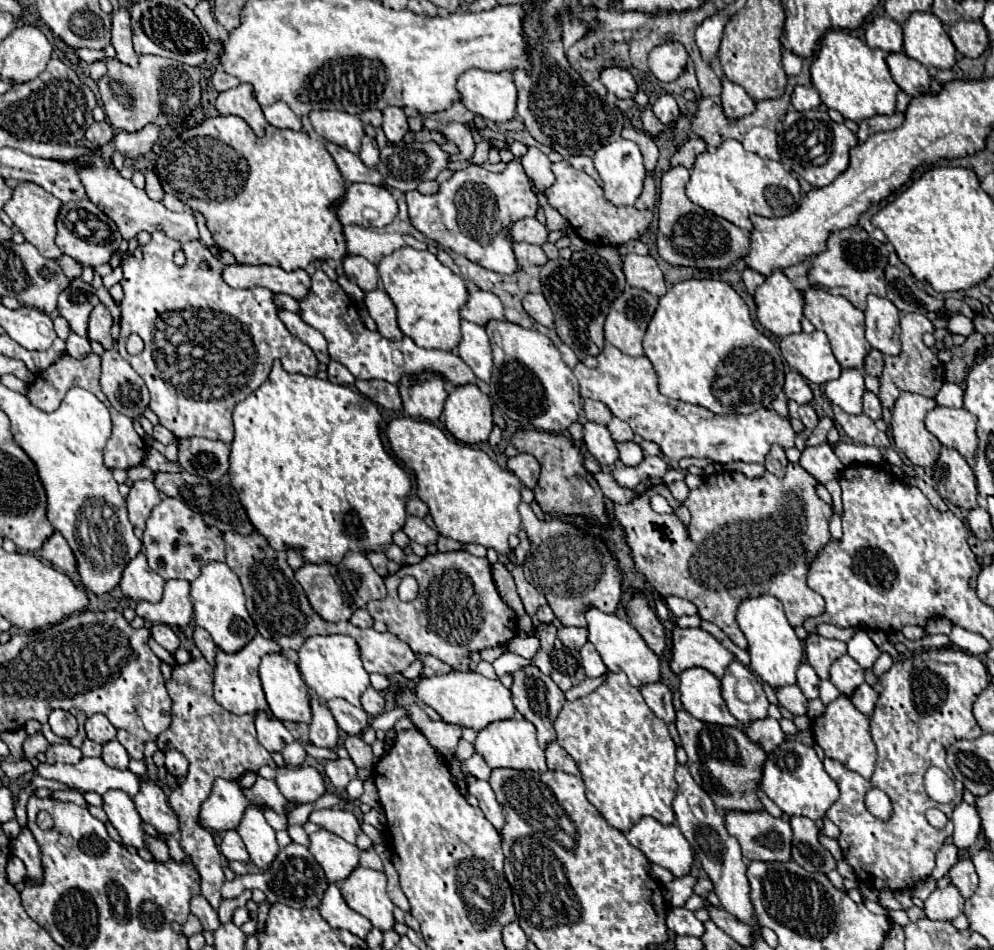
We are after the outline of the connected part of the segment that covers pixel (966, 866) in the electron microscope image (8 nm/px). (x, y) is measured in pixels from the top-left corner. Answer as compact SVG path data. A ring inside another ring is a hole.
M969 858L959 860L951 870L949 870L949 880L953 886L959 888L963 898L973 896L973 892L977 890L977 872L973 868L973 862Z

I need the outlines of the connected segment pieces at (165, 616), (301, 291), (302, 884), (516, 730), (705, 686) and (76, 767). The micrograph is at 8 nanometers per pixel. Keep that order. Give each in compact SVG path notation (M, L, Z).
M167 580L165 594L159 602L137 602L137 616L149 624L167 624L167 626L187 626L193 616L189 582L187 580Z
M227 264L223 268L223 280L233 288L263 286L271 292L283 292L299 300L309 290L309 274L305 270L285 272L277 266L247 266Z
M291 842L289 846L279 850L279 854L275 856L275 860L271 862L271 866L267 870L257 872L257 874L239 876L239 878L235 876L233 880L227 880L221 888L221 896L225 900L231 900L231 898L241 896L245 888L249 888L249 890L259 888L261 892L265 892L265 900L259 902L259 920L265 920L267 904L273 904L273 902L281 902L281 904L295 906L295 908L305 908L305 906L315 908L321 900L321 892L325 892L325 884L327 884L327 878L325 878L321 866L317 864L317 860L313 860L307 846Z
M497 720L491 722L477 734L475 750L485 758L491 768L517 768L517 770L535 770L547 772L545 752L539 748L535 738L535 726L527 720Z
M687 668L679 676L679 692L683 708L701 722L737 726L735 716L725 708L721 696L721 682L705 668Z
M81 758L77 764L41 762L33 772L75 790L93 790L97 794L105 794L107 790L123 790L129 798L137 796L143 782L141 776L131 770L107 766L103 758Z

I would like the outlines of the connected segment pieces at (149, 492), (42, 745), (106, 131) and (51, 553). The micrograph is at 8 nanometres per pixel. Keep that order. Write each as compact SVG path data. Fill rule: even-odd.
M137 480L133 482L129 496L127 496L127 508L129 508L129 520L135 528L145 528L145 520L149 518L149 512L161 502L157 488L149 480Z
M37 732L33 736L29 736L25 742L23 742L23 750L27 756L35 756L39 752L45 752L49 748L49 742L45 740L43 732Z
M93 122L89 126L89 130L85 132L85 138L91 144L105 144L105 140L109 140L109 136L113 136L113 128L109 122Z
M55 532L51 538L45 540L45 544L43 544L39 554L41 554L43 560L49 560L49 564L53 564L55 568L63 570L69 576L75 576L77 570L75 570L73 552L71 552L71 548L67 546L65 538L59 532Z

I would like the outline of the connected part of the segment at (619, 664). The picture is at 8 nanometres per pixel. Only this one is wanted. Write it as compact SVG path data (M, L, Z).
M595 606L587 608L585 618L587 618L587 624L589 624L587 626L589 642L597 648L597 652L603 658L603 664L607 666L609 672L625 672L629 682L635 688L639 688L643 684L649 684L649 682L657 682L661 678L657 654L645 644L641 634L627 620L623 620L615 614L605 614Z

